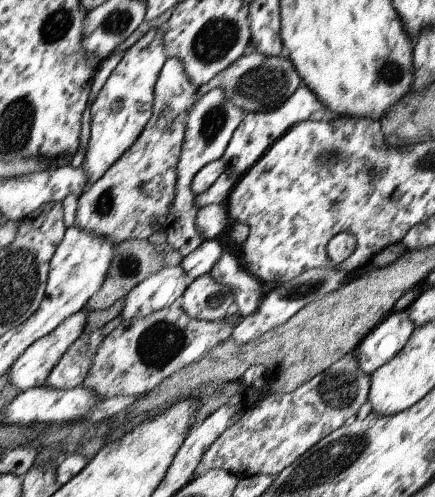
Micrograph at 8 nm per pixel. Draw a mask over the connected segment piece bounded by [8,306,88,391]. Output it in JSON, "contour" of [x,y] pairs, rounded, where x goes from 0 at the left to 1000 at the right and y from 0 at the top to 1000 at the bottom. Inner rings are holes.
{"contour":[[[193,616],[179,628],[166,630],[152,638],[120,668],[106,676],[90,680],[80,690],[74,690],[55,708],[37,722],[37,728],[25,736],[23,765],[51,785],[76,783],[97,777],[103,761],[120,748],[129,730],[143,720],[143,714],[170,692],[179,678],[198,660],[202,644],[202,620]]]}

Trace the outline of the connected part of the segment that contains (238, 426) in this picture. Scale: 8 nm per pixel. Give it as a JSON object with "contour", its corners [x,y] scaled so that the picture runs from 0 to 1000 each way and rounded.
{"contour":[[[818,704],[798,708],[759,740],[680,785],[657,793],[621,791],[566,825],[547,849],[526,857],[476,901],[446,960],[474,954],[483,944],[515,944],[549,962],[611,956],[632,964],[710,901],[777,865],[800,841],[818,841],[828,817],[846,807],[853,765],[825,738],[816,712]]]}

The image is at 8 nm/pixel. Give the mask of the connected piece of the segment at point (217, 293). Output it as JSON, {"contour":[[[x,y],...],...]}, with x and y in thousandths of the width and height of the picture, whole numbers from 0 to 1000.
{"contour":[[[480,551],[448,559],[414,600],[416,618],[437,640],[508,646],[536,622],[536,588],[497,569]]]}

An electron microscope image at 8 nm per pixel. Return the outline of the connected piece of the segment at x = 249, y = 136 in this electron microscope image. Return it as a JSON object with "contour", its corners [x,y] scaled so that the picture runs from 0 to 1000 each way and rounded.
{"contour":[[[694,165],[690,173],[669,189],[669,195],[653,205],[651,211],[644,211],[637,219],[623,223],[607,223],[607,225],[572,225],[566,227],[561,237],[556,239],[554,252],[536,266],[536,276],[529,280],[515,310],[508,314],[510,330],[515,330],[515,338],[520,346],[526,348],[543,348],[547,358],[552,358],[598,316],[607,314],[609,306],[621,298],[621,292],[637,284],[664,258],[671,258],[678,249],[685,249],[694,243],[720,241],[720,243],[740,243],[740,241],[759,241],[763,237],[782,237],[772,235],[768,229],[759,227],[754,219],[745,217],[743,209],[726,197],[726,191],[703,173],[703,167]]]}

